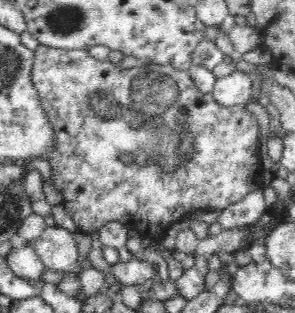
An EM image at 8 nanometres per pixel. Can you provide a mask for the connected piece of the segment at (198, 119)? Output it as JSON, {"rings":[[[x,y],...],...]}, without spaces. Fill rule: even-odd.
{"rings":[[[40,44],[34,51],[32,81],[38,90],[39,98],[54,126],[58,140],[58,153],[54,153],[51,166],[52,188],[64,192],[63,207],[73,217],[78,231],[89,234],[93,229],[100,229],[104,223],[120,223],[129,230],[140,232],[150,240],[162,240],[173,223],[185,219],[196,211],[222,211],[233,203],[240,202],[246,195],[261,189],[264,167],[260,153],[260,125],[258,119],[244,105],[223,107],[213,98],[212,93],[202,93],[193,82],[189,70],[179,71],[174,66],[148,64],[136,65],[131,69],[121,69],[116,63],[100,61],[84,50],[61,50]]]}

